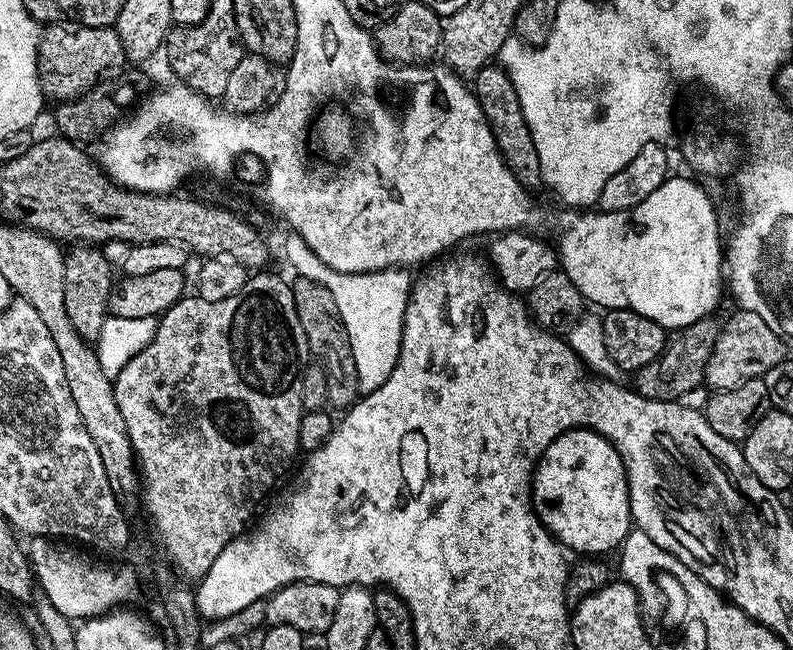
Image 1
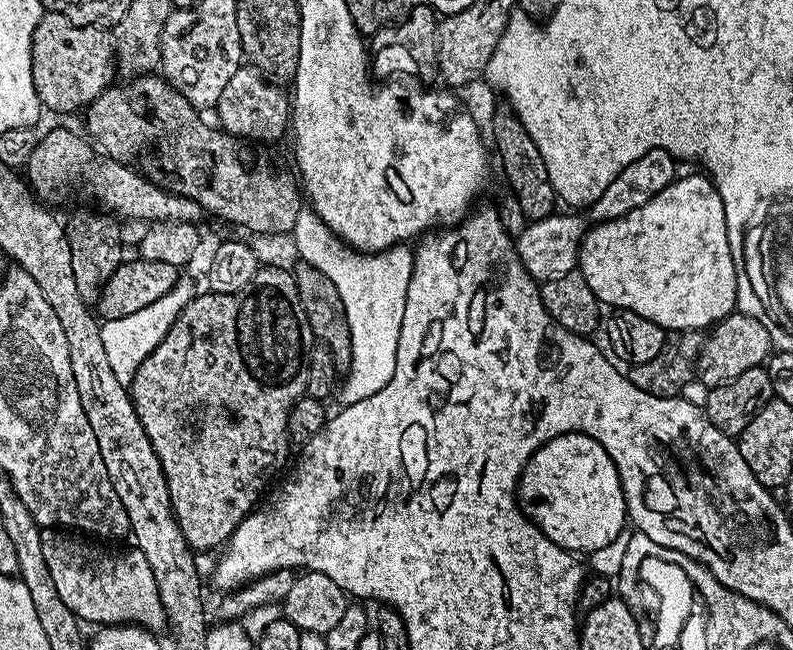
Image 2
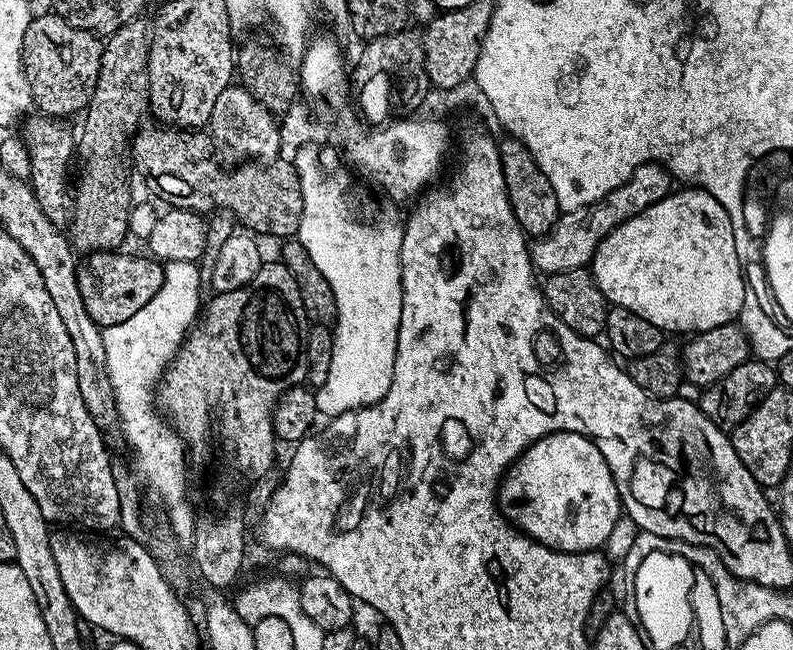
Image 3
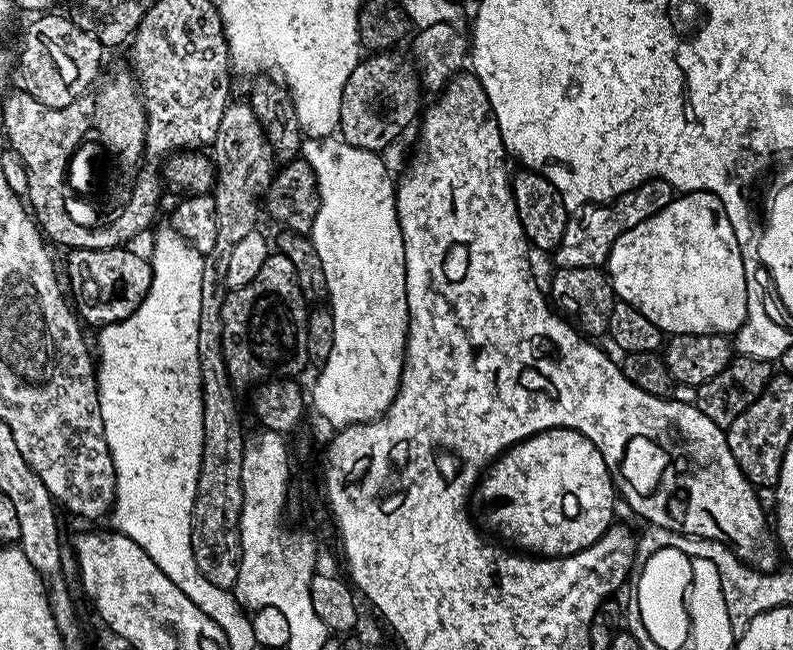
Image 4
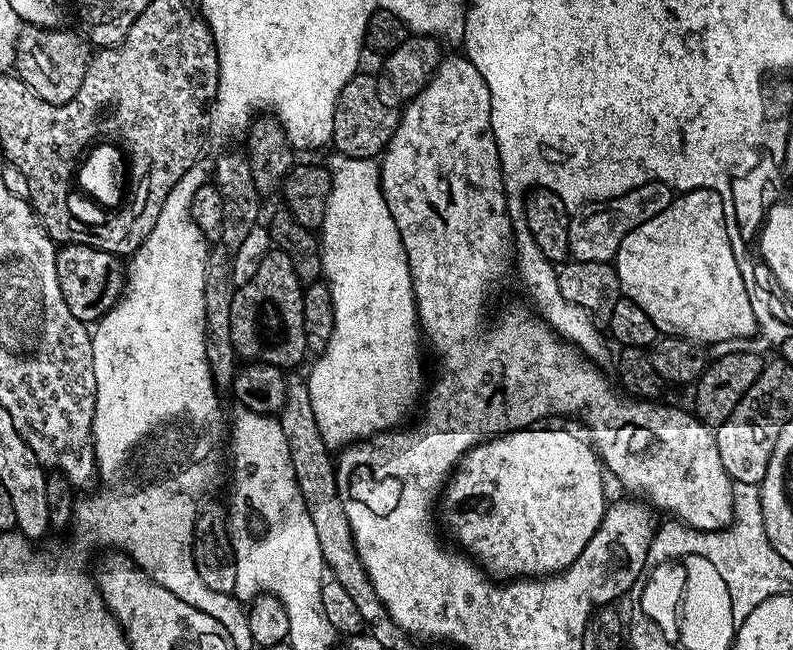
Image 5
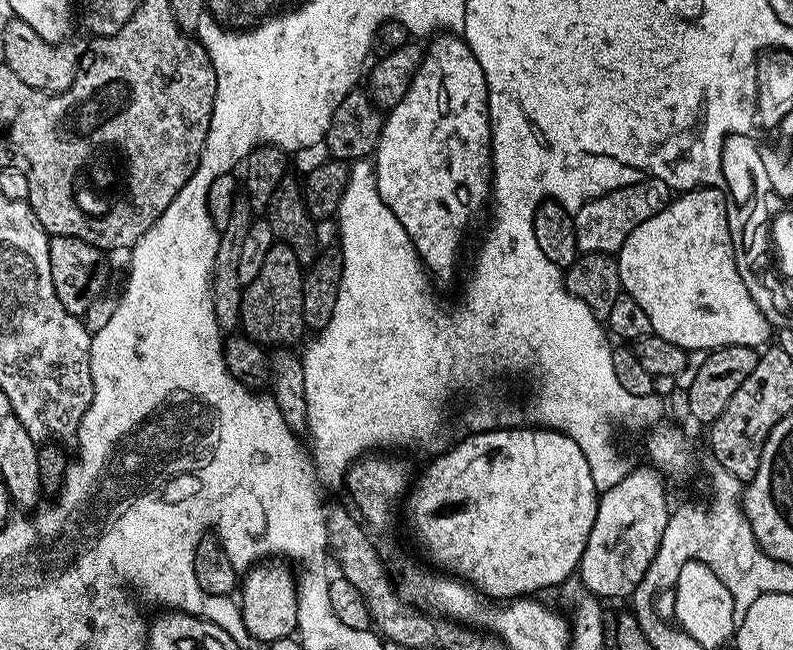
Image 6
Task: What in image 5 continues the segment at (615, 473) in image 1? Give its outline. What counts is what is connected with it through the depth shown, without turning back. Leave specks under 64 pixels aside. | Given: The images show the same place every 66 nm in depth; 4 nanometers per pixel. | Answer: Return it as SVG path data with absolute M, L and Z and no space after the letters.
M533 426L531 428L520 428L517 432L506 432L502 436L493 436L482 444L470 449L464 455L463 460L456 465L446 487L438 501L438 516L446 527L452 531L452 536L457 540L459 547L467 555L475 558L480 567L493 578L539 578L562 572L566 568L575 565L578 554L586 550L590 538L598 530L598 526L604 517L606 499L604 500L604 476L605 469L602 461L593 445L587 439L575 436L564 428L544 428L548 426Z

